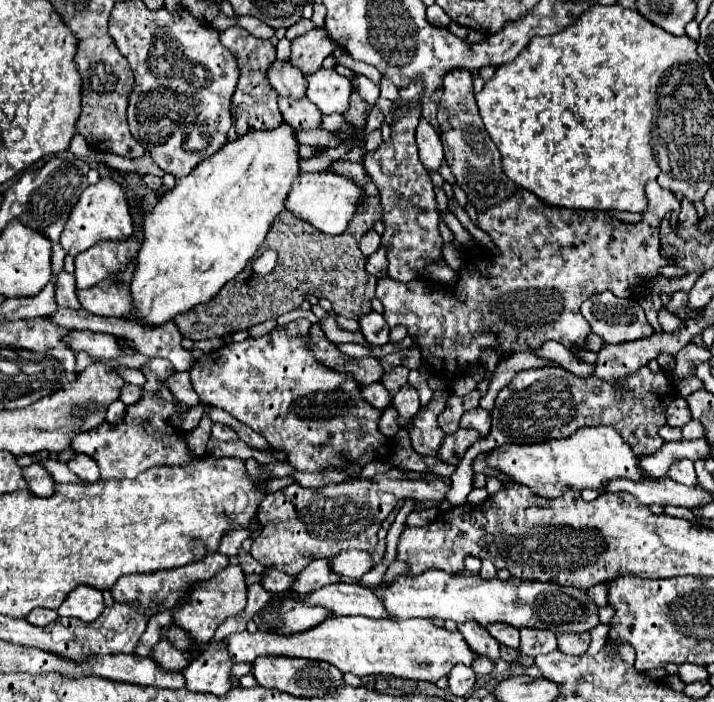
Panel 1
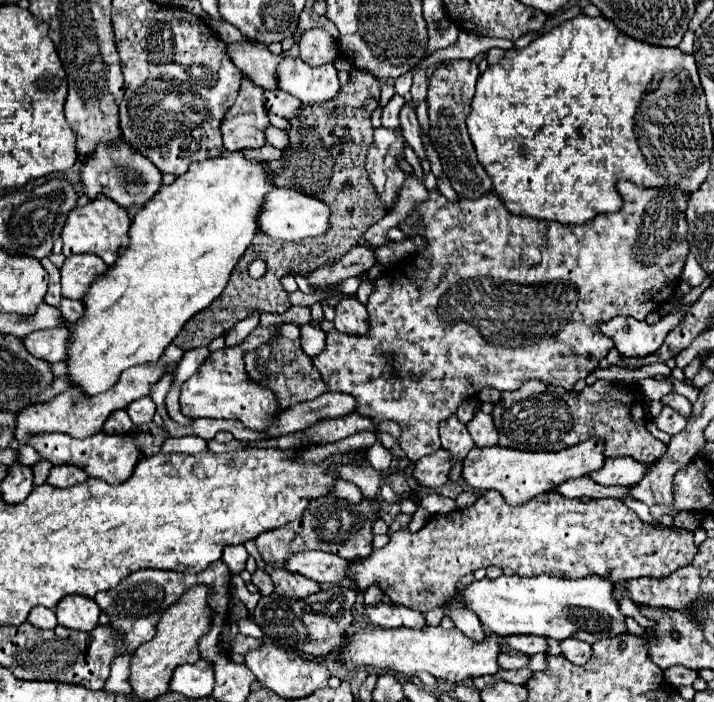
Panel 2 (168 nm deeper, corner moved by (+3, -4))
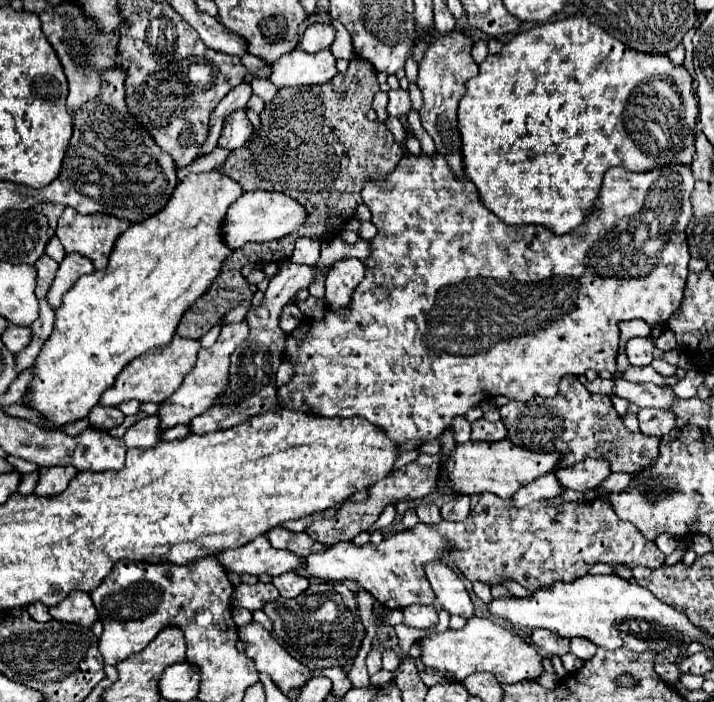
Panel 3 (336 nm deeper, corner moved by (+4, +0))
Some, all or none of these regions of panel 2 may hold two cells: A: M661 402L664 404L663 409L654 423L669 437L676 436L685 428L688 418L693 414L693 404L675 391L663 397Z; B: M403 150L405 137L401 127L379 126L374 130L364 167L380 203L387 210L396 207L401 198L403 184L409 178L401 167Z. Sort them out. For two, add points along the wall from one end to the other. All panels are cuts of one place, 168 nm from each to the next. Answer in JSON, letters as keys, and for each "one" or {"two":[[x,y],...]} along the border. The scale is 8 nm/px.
{"A":{"two":[[664,405],[670,405],[687,418]]},"B":"one"}

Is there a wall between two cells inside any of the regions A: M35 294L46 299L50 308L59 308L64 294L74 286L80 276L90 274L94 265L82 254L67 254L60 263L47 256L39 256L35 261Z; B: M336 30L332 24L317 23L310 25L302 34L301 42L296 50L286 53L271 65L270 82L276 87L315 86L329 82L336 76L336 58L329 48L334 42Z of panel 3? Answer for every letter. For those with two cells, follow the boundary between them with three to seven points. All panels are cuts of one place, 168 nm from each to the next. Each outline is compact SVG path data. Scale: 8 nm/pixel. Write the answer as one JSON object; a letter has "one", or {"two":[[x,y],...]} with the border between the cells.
{"A":{"two":[[59,263],[46,290],[45,298]]},"B":{"two":[[298,47],[309,52],[319,51],[324,48],[328,49]]}}

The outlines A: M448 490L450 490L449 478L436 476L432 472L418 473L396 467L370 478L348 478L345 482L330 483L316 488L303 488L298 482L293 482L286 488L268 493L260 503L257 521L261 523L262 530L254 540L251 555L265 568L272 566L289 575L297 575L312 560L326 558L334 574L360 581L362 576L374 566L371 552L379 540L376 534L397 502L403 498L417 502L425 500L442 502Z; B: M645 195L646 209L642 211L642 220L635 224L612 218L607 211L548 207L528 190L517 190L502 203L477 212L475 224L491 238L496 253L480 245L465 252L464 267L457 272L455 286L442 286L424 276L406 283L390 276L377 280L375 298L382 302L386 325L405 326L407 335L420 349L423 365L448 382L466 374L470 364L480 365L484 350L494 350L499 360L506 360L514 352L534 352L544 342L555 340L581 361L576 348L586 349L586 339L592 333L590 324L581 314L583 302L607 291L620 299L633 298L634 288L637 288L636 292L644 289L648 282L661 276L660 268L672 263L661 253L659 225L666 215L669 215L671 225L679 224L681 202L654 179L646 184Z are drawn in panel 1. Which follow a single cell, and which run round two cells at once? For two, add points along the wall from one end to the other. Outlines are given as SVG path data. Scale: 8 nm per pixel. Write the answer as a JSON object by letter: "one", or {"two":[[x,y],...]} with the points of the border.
{"A":{"two":[[370,553],[349,548],[339,551],[327,559]]},"B":"one"}

